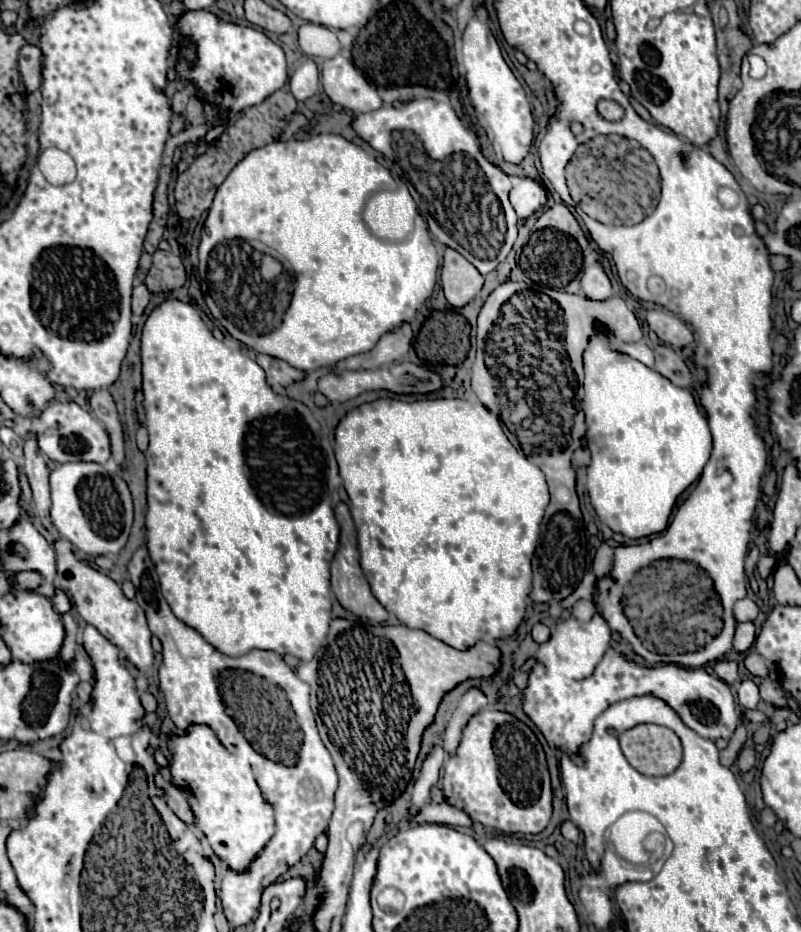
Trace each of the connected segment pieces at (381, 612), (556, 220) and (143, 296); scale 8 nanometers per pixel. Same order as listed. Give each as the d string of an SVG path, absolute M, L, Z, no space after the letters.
M338 503L334 507L334 513L336 513L336 519L340 523L340 545L338 545L338 553L334 555L334 561L332 561L332 593L336 595L338 603L354 613L356 617L364 617L364 619L370 619L370 621L378 621L378 623L384 623L388 621L388 611L376 601L376 597L372 595L370 591L370 585L360 569L360 555L358 555L358 543L356 543L356 527L354 527L354 521L352 521L352 515L348 511L348 505L346 503Z
M552 205L550 209L546 209L538 219L534 229L544 229L544 227L554 227L562 233L572 235L576 241L578 237L586 237L576 221L576 217L572 215L572 211L566 205Z
M136 283L134 287L134 293L132 293L132 311L142 315L146 305L148 305L148 299L150 299L150 291L144 283Z

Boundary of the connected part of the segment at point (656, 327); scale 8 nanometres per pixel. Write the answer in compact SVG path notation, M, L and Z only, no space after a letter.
M662 309L646 311L646 323L658 335L660 341L676 349L682 349L694 341L694 335L688 329L688 325L668 311L662 311Z

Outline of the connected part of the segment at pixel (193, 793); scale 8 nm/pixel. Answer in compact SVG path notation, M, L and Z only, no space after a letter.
M192 725L190 733L174 737L170 741L170 749L172 749L170 773L172 773L174 785L182 789L192 811L196 813L196 819L198 819L196 829L206 837L214 853L220 855L228 867L232 867L234 871L246 869L246 865L250 865L250 861L262 851L262 845L266 845L266 841L274 835L274 811L270 809L270 805L266 805L266 801L262 801L262 793L256 781L252 779L250 773L240 771L236 767L236 759L218 741L218 737L214 737L214 733L206 729L206 725Z

